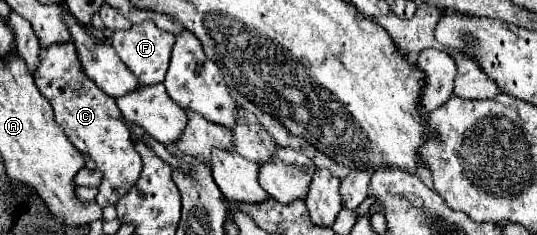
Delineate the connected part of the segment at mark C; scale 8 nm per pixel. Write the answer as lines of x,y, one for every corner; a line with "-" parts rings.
71,42
43,48
39,58
41,62
35,74
39,92
51,102
55,120
63,126
73,146
83,154
89,154
89,158
95,160
97,170
103,174
95,202
101,208
117,204
117,200
133,188
143,168
141,156
131,142
131,132
121,116
121,110
117,108
115,100
109,98
101,88
97,88
97,84
83,72
75,46

